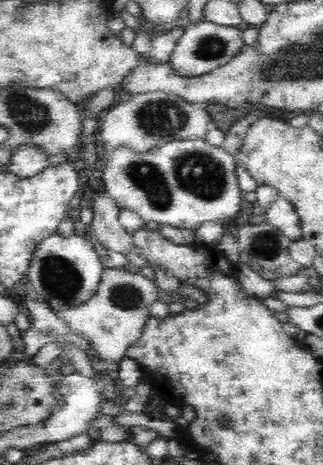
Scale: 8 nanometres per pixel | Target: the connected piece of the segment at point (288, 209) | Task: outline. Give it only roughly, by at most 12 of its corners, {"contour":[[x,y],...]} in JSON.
{"contour":[[281,195],[265,212],[264,222],[290,240],[301,238],[295,206]]}

